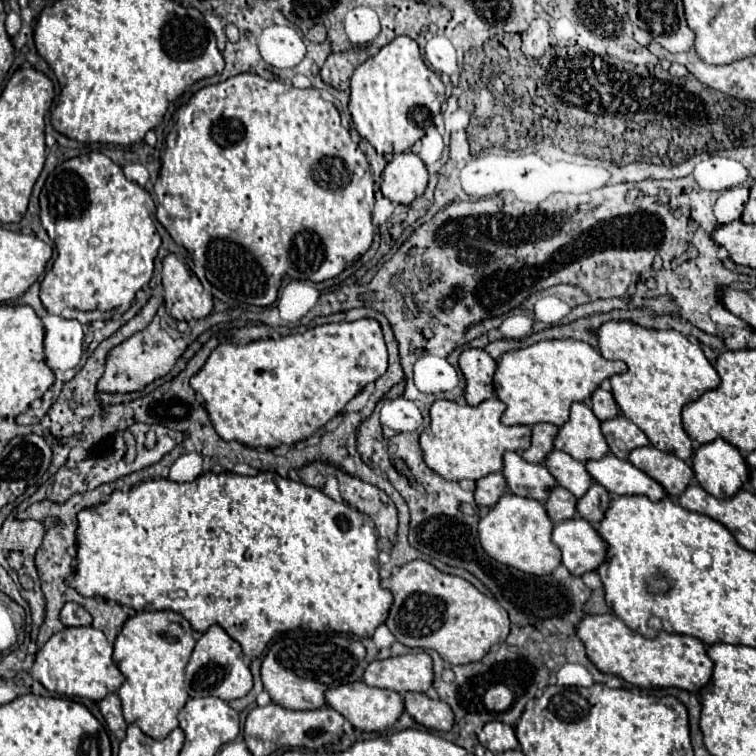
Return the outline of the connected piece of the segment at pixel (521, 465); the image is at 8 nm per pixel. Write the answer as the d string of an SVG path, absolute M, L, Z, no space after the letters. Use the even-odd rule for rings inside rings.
M518 452L504 454L504 476L512 494L546 502L556 486L556 478L544 464L530 464Z

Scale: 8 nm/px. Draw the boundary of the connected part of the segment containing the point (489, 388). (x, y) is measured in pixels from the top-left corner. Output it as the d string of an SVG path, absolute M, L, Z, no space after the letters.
M464 350L460 356L460 368L466 376L464 398L470 406L478 406L484 400L490 400L496 394L494 372L496 360L486 354L486 350Z

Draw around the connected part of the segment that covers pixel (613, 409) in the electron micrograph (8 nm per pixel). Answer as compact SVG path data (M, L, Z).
M598 388L598 390L592 394L592 410L594 410L594 414L596 414L596 418L598 418L600 422L614 420L614 418L620 414L618 404L616 404L612 392L602 390L602 388Z

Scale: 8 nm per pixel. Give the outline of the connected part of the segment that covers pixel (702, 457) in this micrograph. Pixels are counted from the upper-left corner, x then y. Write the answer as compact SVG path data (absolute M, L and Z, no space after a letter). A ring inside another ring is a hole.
M722 438L702 444L692 462L700 486L720 500L736 496L750 478L750 468L740 450Z

